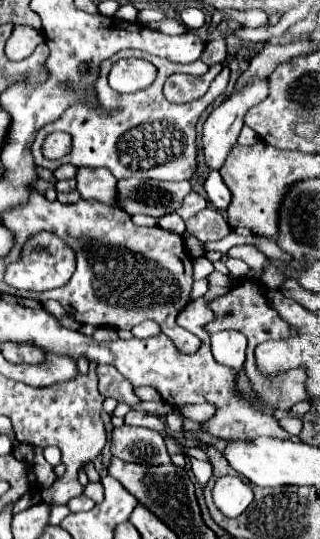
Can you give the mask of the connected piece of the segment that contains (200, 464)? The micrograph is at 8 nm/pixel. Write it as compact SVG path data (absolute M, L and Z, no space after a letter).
M183 446L183 448L185 449L185 455L188 456L188 460L190 460L190 464L192 464L192 472L194 472L196 480L202 482L202 486L204 486L204 484L210 480L210 476L212 476L212 466L210 466L210 462L190 458L190 454L187 453L187 448L185 446Z

